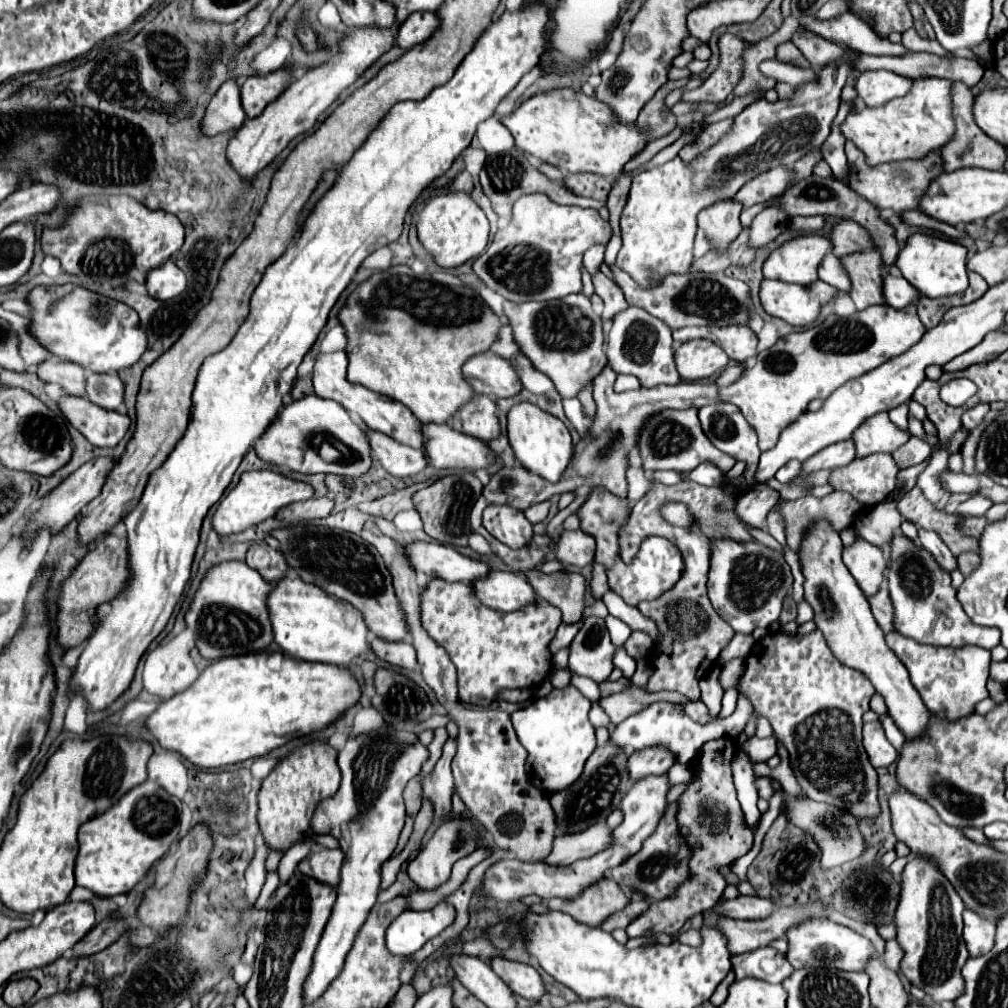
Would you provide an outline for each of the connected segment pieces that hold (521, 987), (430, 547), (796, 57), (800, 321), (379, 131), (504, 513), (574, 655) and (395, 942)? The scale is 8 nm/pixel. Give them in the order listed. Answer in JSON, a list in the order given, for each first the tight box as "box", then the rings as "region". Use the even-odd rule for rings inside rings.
[{"box":[491,957,545,1001],"region":[[[493,957],[491,969],[519,997],[537,1001],[545,993],[545,985],[543,985],[539,973],[527,963],[517,963],[517,961],[509,961],[503,957]]]},{"box":[405,541,489,583],"region":[[[425,541],[409,543],[405,545],[405,557],[417,573],[425,573],[445,581],[471,583],[477,577],[487,575],[489,571],[487,563],[469,559],[459,551],[455,551],[453,547],[441,543],[425,543]]]},{"box":[777,41,811,69],"region":[[[791,41],[777,47],[777,59],[779,59],[779,61],[787,61],[787,63],[791,63],[791,65],[795,65],[795,67],[803,67],[803,69],[811,67],[811,63],[803,57],[803,53],[801,53]]]},{"box":[759,279,837,327],"region":[[[763,279],[759,297],[767,315],[779,317],[793,327],[805,327],[817,319],[819,309],[831,301],[835,293],[837,289],[823,281],[815,281],[805,287],[775,279]]]},{"box":[71,3,547,709],"region":[[[541,3],[515,13],[505,11],[499,21],[485,29],[485,33],[473,45],[471,53],[461,61],[455,75],[445,85],[435,87],[423,101],[403,101],[393,105],[375,127],[375,131],[371,131],[367,141],[353,153],[349,163],[341,167],[339,175],[337,171],[325,173],[321,185],[315,189],[303,211],[301,221],[305,221],[305,225],[301,227],[301,235],[287,247],[279,261],[267,267],[251,297],[251,311],[239,327],[237,335],[223,351],[217,351],[205,359],[193,391],[193,407],[187,431],[169,453],[165,463],[149,477],[141,503],[131,515],[123,519],[129,541],[129,567],[133,575],[127,589],[117,599],[99,607],[99,625],[89,637],[71,679],[71,689],[83,687],[89,709],[105,709],[129,687],[141,655],[165,629],[189,579],[193,555],[199,543],[199,529],[207,511],[221,499],[243,455],[277,417],[277,411],[283,405],[283,397],[293,387],[299,363],[317,341],[317,335],[325,327],[327,315],[339,299],[341,291],[349,285],[367,255],[399,239],[405,215],[421,191],[431,187],[437,177],[449,171],[459,153],[469,147],[477,125],[489,119],[495,113],[499,101],[521,81],[523,75],[527,75],[539,63],[545,47],[545,23],[547,9]]]},{"box":[483,505,529,549],"region":[[[489,505],[483,511],[485,529],[511,549],[529,545],[529,521],[523,511],[509,505]]]},{"box":[569,617,617,683],"region":[[[589,617],[571,643],[569,669],[577,675],[591,677],[595,683],[607,681],[613,671],[613,655],[617,647],[609,639],[603,619]]]},{"box":[385,903,455,955],"region":[[[439,903],[429,911],[401,913],[385,935],[385,945],[393,955],[409,955],[423,947],[423,943],[439,935],[455,919],[455,907],[451,903]]]}]

